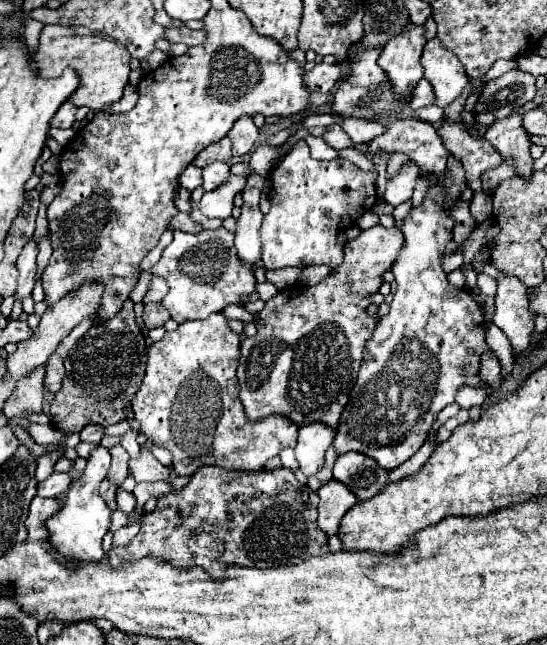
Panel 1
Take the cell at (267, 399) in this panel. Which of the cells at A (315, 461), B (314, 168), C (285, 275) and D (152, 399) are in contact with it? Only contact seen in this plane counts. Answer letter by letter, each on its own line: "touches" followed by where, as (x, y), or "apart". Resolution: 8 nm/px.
A: touches (318, 421)
B: touches (341, 261)
C: touches (288, 285)
D: touches (241, 401)

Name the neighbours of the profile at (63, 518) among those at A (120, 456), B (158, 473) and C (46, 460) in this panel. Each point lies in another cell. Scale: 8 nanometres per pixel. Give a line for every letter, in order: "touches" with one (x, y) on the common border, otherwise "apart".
A: touches (110, 463)
B: apart
C: apart

